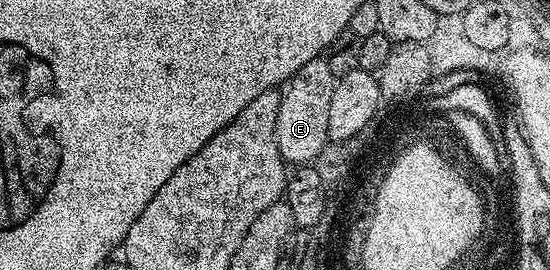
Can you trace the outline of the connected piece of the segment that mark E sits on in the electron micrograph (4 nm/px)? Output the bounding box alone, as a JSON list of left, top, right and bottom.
[275,56,336,166]

